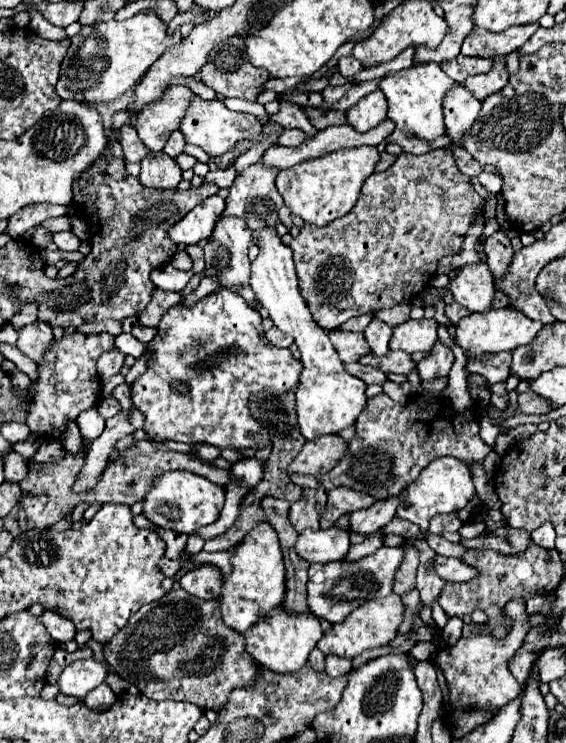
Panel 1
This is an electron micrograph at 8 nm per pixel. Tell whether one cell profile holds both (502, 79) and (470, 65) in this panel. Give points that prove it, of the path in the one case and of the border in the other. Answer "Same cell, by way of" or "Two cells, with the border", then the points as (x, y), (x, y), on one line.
Two cells, with the border (464, 84), (464, 81), (467, 80), (469, 76), (476, 76), (480, 73), (487, 73), (494, 64), (494, 62), (491, 59)

